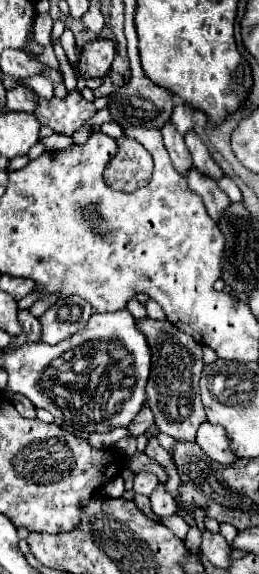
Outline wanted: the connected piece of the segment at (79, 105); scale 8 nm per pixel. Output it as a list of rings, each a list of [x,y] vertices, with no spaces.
[[[78,90],[68,92],[66,98],[52,98],[44,100],[38,98],[38,106],[34,110],[40,124],[54,128],[60,134],[72,136],[76,130],[82,128],[98,110],[92,102],[86,102]]]

